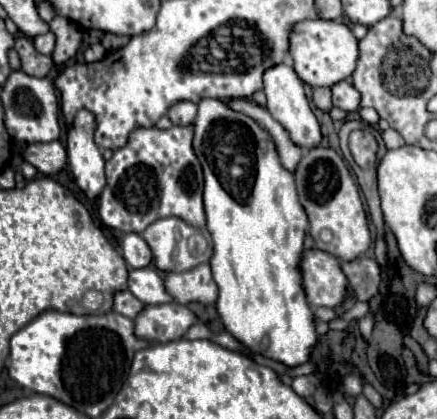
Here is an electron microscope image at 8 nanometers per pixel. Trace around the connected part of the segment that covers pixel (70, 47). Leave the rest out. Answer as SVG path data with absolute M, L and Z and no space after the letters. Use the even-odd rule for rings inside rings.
M55 17L49 23L49 29L57 37L57 45L55 45L55 51L53 51L53 61L63 65L69 59L75 59L81 43L83 43L83 31L79 27L75 27L75 23L71 23L67 19L59 19L59 17Z

